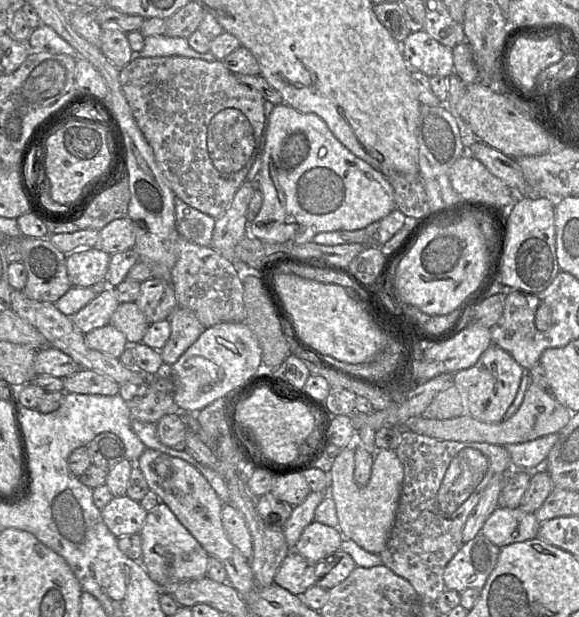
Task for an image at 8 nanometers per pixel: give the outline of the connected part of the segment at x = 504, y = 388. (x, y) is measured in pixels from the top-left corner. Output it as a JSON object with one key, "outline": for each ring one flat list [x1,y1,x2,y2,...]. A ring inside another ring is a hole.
{"outline":[[491,344,470,368,456,372,453,384,458,388,465,406,465,414,485,423,497,423,513,403,525,370,505,350]]}

